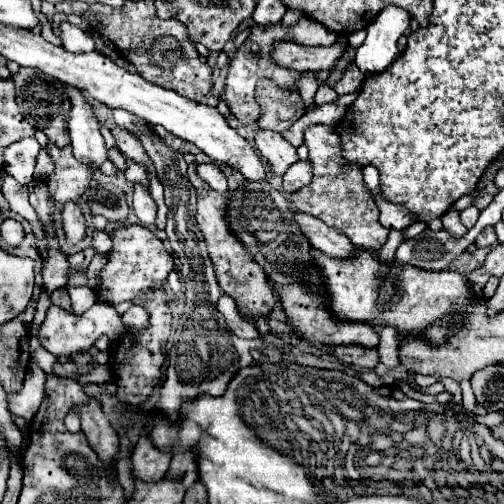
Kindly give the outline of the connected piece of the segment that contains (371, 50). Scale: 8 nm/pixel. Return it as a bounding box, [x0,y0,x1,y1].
[356,6,411,74]

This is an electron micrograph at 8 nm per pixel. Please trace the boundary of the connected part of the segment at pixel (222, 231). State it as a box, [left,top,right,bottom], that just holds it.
[188,164,278,318]

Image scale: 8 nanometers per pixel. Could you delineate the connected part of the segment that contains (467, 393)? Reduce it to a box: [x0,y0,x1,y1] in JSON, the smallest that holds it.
[459,381,489,415]

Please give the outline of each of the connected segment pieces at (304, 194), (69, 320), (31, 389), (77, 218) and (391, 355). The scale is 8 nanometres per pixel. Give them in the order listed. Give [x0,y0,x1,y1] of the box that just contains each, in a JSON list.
[[290,126,388,250],[40,304,124,356],[8,364,46,422],[62,202,86,244],[379,326,401,367]]

